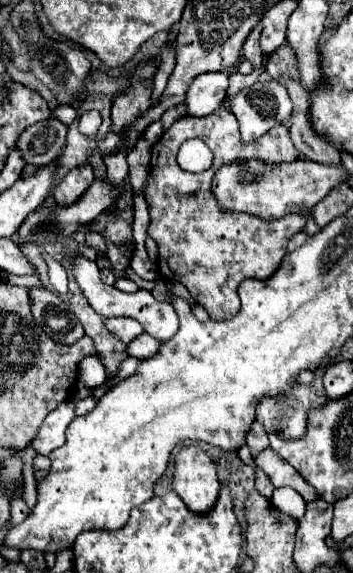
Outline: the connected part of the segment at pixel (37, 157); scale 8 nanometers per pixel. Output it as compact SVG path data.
M47 118L25 128L17 142L17 148L21 150L27 164L45 166L45 162L55 160L61 152L65 144L65 134L67 126L63 122L59 122L57 118Z

